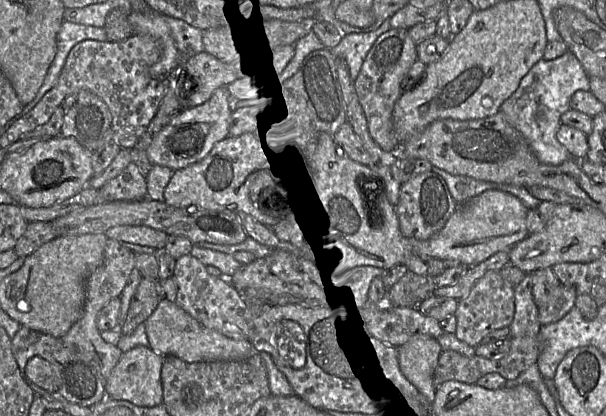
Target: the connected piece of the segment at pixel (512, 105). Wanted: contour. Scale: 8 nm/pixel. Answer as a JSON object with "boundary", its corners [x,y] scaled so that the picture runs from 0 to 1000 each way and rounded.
{"boundary":[[[937,120],[917,142],[894,139],[883,151],[860,190],[853,216],[825,255],[837,291],[865,327],[896,394],[924,397],[946,380],[919,337],[919,317],[927,300],[926,279],[942,262],[942,233],[954,216],[974,219],[972,183],[952,137]]]}

